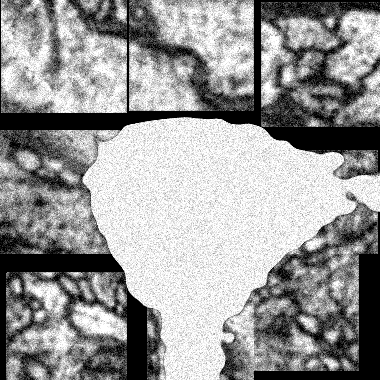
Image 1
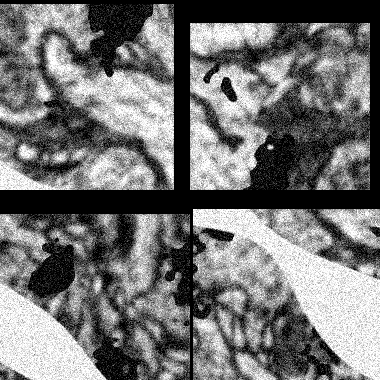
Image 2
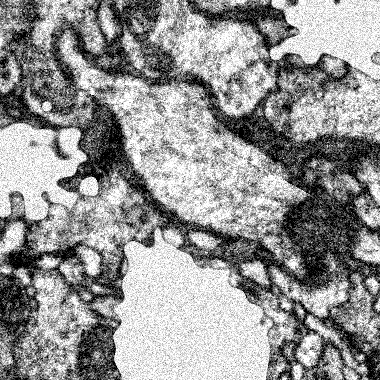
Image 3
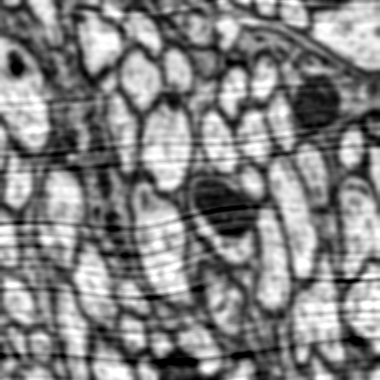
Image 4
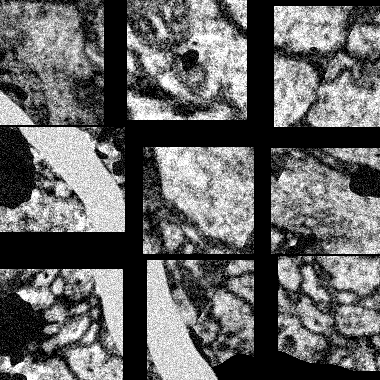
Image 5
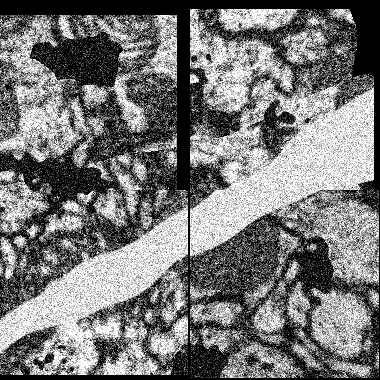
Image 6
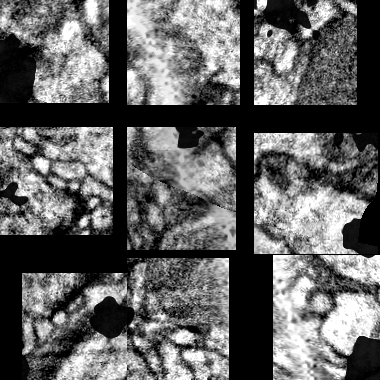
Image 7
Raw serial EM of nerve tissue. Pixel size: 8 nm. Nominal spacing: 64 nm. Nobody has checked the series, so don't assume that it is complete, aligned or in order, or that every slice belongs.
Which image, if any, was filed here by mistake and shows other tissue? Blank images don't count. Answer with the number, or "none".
4

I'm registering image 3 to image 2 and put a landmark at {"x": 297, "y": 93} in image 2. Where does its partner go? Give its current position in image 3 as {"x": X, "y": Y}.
{"x": 266, "y": 104}

